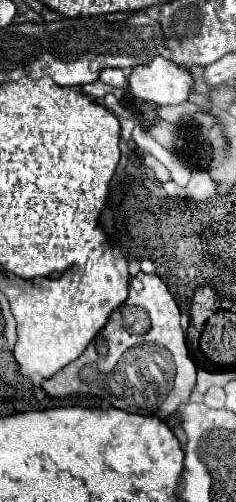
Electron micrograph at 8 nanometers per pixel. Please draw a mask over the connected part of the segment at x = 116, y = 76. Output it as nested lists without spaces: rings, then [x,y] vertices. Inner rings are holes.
[[[104,69],[100,73],[100,81],[112,87],[120,87],[120,89],[126,87],[126,75],[122,69]]]

